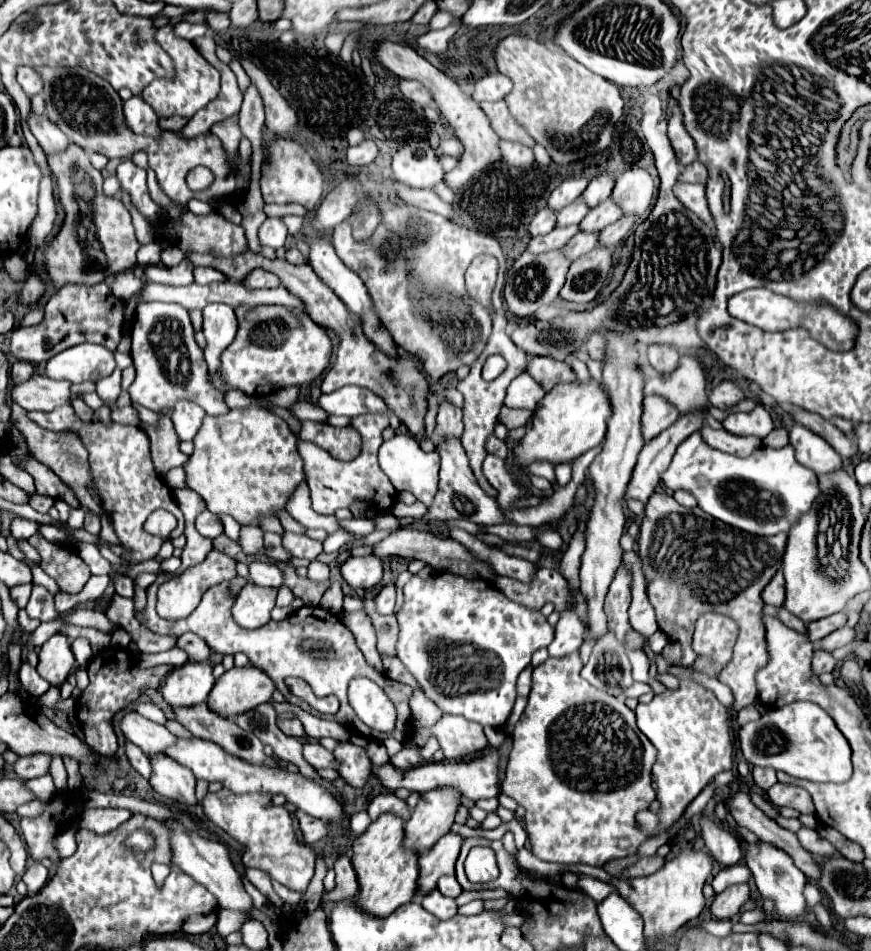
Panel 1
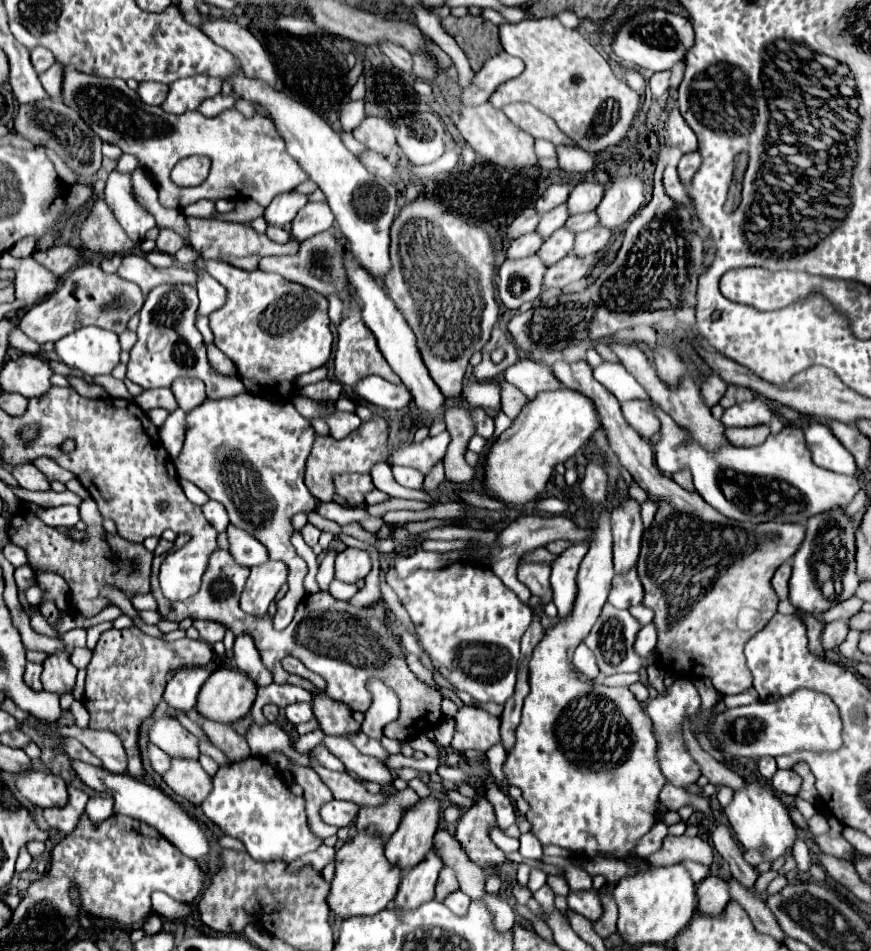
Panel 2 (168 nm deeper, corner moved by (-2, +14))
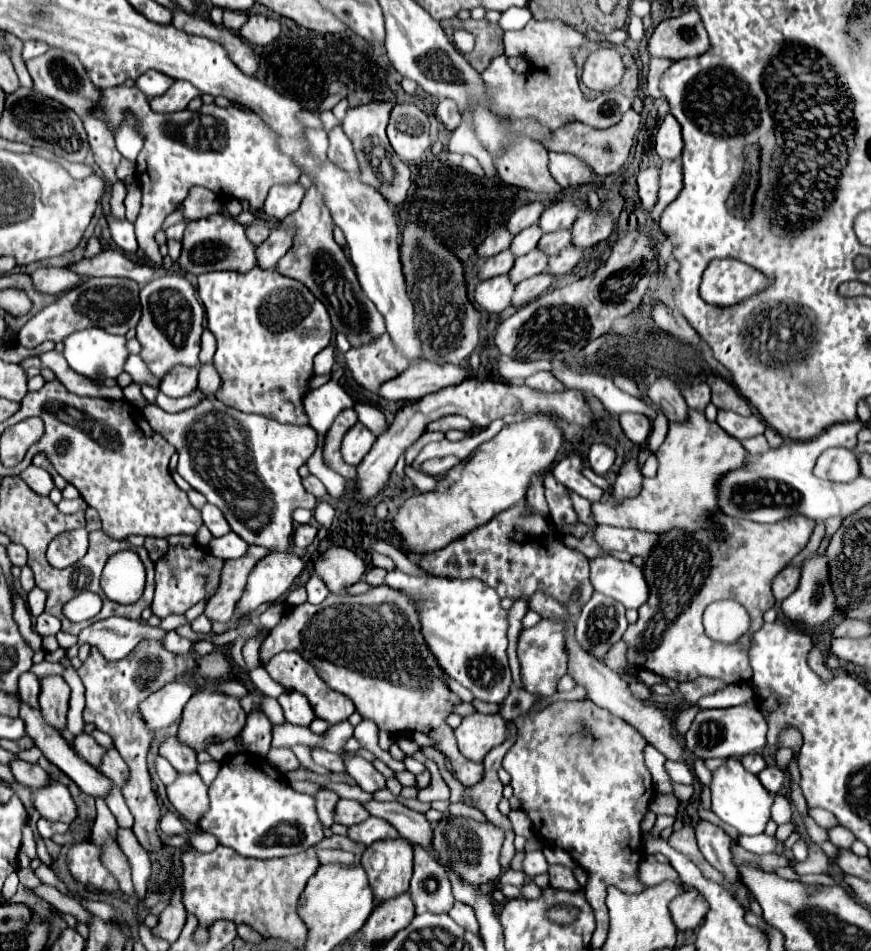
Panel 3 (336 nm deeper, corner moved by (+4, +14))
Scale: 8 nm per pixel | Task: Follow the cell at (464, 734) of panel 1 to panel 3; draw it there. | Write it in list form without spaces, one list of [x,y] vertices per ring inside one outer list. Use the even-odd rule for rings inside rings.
[[[472,714],[462,720],[462,724],[454,730],[460,752],[474,760],[482,762],[484,756],[504,740],[508,740],[510,730],[506,720],[500,714]]]

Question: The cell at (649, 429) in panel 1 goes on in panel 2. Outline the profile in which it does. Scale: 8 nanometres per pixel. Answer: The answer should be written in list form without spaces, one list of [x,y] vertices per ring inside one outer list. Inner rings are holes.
[[[628,400],[622,404],[624,418],[646,440],[660,430],[660,420],[658,420],[654,410],[656,410],[656,404],[650,400]]]

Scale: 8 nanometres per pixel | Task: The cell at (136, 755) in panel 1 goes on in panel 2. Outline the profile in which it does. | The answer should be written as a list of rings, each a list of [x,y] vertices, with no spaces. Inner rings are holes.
[[[148,744],[148,758],[150,758],[150,764],[152,768],[158,772],[158,774],[164,774],[168,768],[170,768],[170,756],[166,752],[162,752],[158,746],[154,744]]]

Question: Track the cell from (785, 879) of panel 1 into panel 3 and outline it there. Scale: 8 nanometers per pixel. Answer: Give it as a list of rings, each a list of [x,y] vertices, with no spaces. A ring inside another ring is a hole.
[[[726,758],[722,766],[712,772],[710,780],[712,792],[712,812],[726,824],[734,826],[740,834],[760,834],[770,820],[770,806],[774,796],[758,782],[758,776],[748,772],[738,758]]]

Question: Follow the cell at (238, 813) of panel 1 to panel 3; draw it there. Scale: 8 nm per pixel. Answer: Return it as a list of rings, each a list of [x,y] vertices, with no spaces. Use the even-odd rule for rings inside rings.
[[[246,752],[222,764],[210,786],[210,808],[202,816],[200,828],[214,834],[222,846],[236,850],[240,856],[260,860],[298,854],[324,838],[314,796],[292,790],[268,762],[264,776],[264,758]]]

